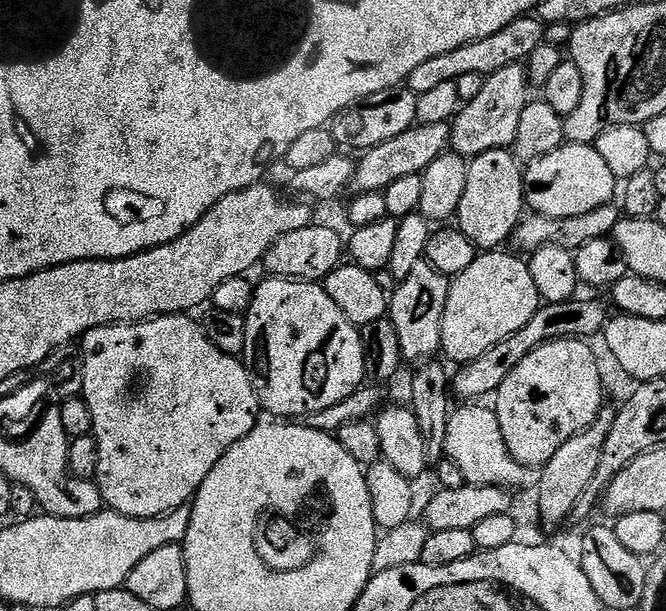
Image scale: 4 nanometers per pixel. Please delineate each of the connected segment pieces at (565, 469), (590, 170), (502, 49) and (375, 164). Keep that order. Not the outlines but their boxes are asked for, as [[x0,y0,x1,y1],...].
[[535,406,617,528],[523,144,618,218],[406,15,545,97],[351,124,452,194]]

